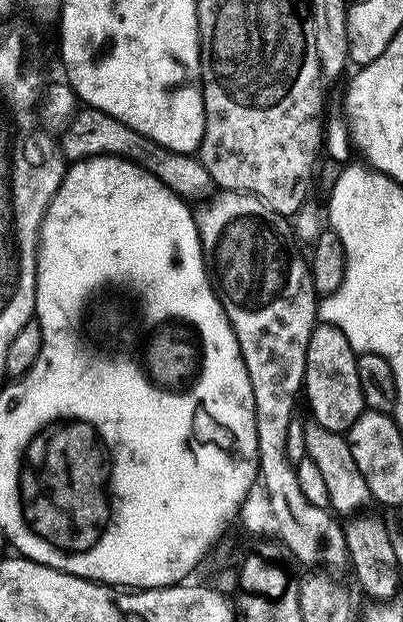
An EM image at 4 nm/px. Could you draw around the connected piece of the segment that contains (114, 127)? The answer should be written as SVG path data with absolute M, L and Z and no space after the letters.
M81 108L75 120L63 134L62 140L64 140L64 145L62 141L63 152L69 158L72 156L72 159L125 157L127 161L141 165L148 173L153 173L171 193L179 195L185 203L207 202L218 189L210 171L206 171L206 167L200 162L199 156L179 153L149 141L146 135L134 131L134 127L126 127L126 123L114 119L114 115L106 115L101 109Z

